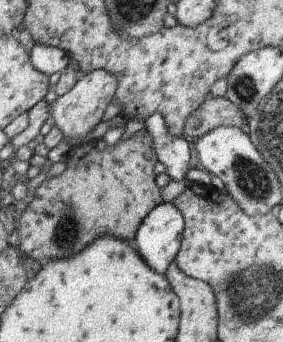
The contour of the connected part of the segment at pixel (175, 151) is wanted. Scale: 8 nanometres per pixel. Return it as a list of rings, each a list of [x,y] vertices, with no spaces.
[[[155,112],[145,119],[144,130],[154,136],[155,155],[159,164],[165,166],[165,174],[171,180],[181,180],[188,171],[187,162],[191,158],[187,142],[182,136],[171,136],[165,126],[165,118]]]

